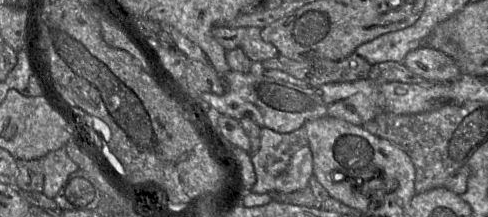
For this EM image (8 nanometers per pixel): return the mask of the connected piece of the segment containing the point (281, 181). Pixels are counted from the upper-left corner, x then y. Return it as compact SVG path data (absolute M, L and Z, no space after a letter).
M304 126L290 133L277 133L267 127L261 127L259 138L260 147L256 153L251 154L251 161L256 174L256 181L251 192L255 194L263 194L270 191L290 193L307 187L309 179L313 175L313 159Z

